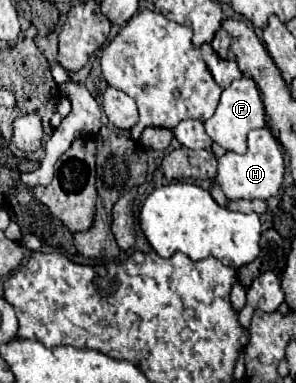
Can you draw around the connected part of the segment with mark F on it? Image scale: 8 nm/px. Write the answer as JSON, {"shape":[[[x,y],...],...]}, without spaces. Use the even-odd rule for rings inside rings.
{"shape":[[[242,76],[242,78],[234,80],[234,82],[222,92],[222,98],[220,98],[220,104],[218,104],[214,116],[204,122],[206,134],[208,134],[216,144],[220,144],[224,150],[238,152],[238,154],[244,154],[244,152],[246,152],[246,134],[248,134],[250,130],[262,128],[262,126],[266,126],[264,104],[262,104],[262,98],[260,98],[260,92],[258,92],[254,80],[248,78],[248,76]]]}

